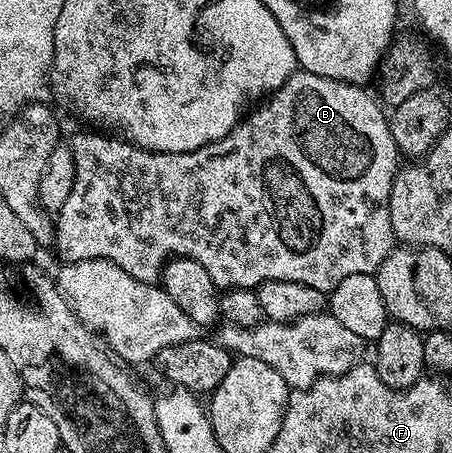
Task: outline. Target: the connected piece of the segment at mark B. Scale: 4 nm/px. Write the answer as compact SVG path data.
M298 69L260 105L250 109L233 130L227 132L227 136L191 152L168 154L144 150L142 146L135 146L120 136L110 136L105 132L75 135L68 143L75 156L75 188L71 188L71 196L67 196L63 208L55 214L55 251L61 257L60 261L66 263L78 258L107 258L123 268L127 276L156 283L169 259L196 258L199 264L203 264L203 268L207 268L207 272L211 272L211 280L215 280L222 291L256 290L264 282L291 280L295 284L307 284L311 288L328 292L343 284L347 276L376 275L383 260L387 260L387 256L395 248L389 197L393 177L399 169L399 151L391 136L389 120L382 103L374 95L373 99L365 89L361 84L331 80L327 76L315 76L311 72Z

